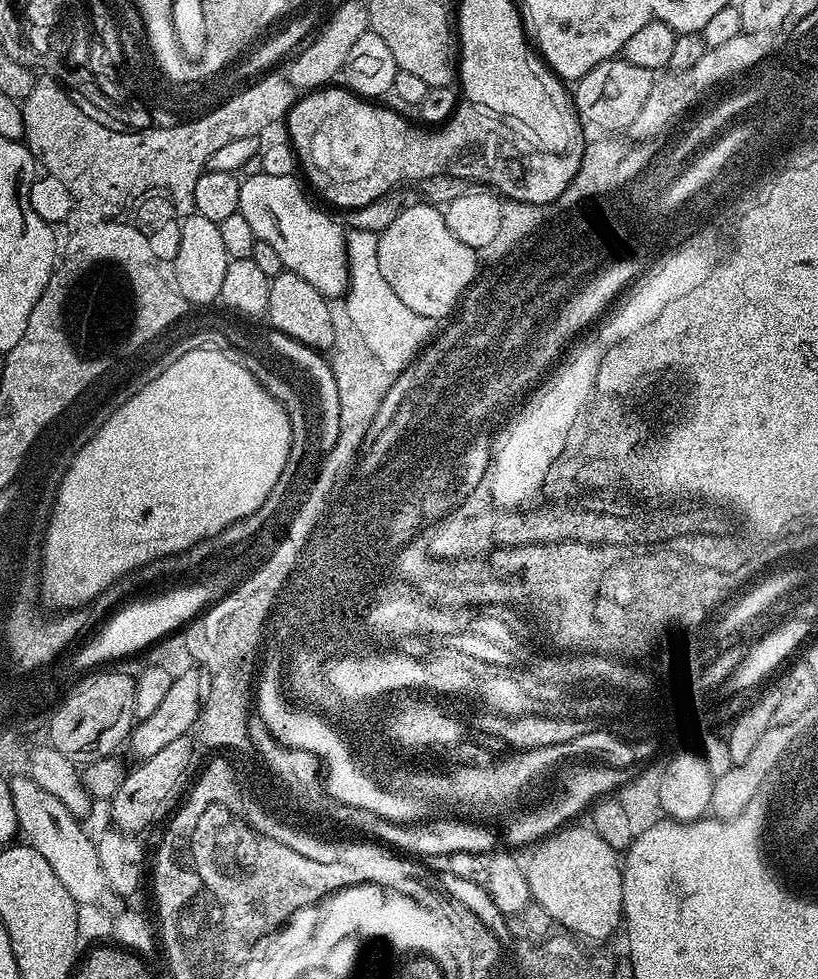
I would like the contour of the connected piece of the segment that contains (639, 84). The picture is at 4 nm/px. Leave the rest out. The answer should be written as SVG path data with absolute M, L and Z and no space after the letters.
M603 60L594 66L594 70L590 70L590 74L575 81L574 103L581 121L585 125L593 124L594 127L601 128L598 130L604 134L620 134L631 129L634 118L642 114L642 106L646 103L646 98L650 98L650 90L654 90L657 79L657 73L642 66L634 66L629 60Z

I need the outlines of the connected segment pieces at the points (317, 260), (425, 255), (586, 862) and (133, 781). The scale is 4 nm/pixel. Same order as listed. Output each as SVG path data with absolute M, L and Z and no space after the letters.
M259 172L245 177L239 188L239 214L248 222L256 240L269 243L287 271L298 273L329 300L347 293L348 250L343 225L316 208L307 198L299 179Z
M432 204L404 206L394 222L379 233L378 266L394 294L416 314L439 322L455 311L464 292L478 275L477 249L458 242L446 226L444 213Z
M565 826L552 836L539 841L531 849L532 857L526 860L528 873L528 885L532 891L532 900L550 914L550 918L561 929L575 934L577 937L585 936L588 940L608 940L616 932L616 927L621 927L624 915L624 903L622 902L622 871L621 857L591 828L576 828L577 826Z
M183 738L170 743L152 757L141 759L134 770L129 769L125 773L123 782L108 804L117 829L128 834L138 834L138 831L150 827L155 820L163 821L173 811L177 803L176 791L183 786L184 775L192 764L192 744L189 740Z

